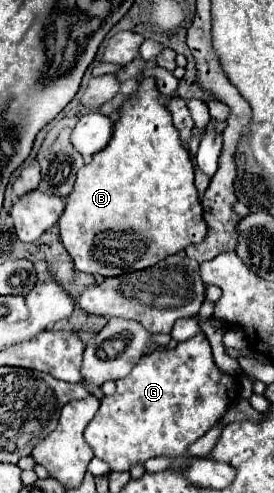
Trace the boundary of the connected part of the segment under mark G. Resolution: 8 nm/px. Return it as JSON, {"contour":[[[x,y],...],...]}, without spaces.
{"contour":[[[203,333],[195,335],[195,339],[179,343],[169,351],[153,351],[145,355],[143,361],[123,379],[117,381],[117,389],[113,395],[105,395],[101,399],[101,407],[93,421],[85,429],[85,441],[93,449],[95,457],[109,463],[113,471],[127,471],[131,463],[145,463],[153,457],[171,457],[175,465],[185,461],[185,449],[203,437],[227,411],[231,399],[237,397],[237,379],[231,375],[223,375],[215,367],[211,345]]]}

